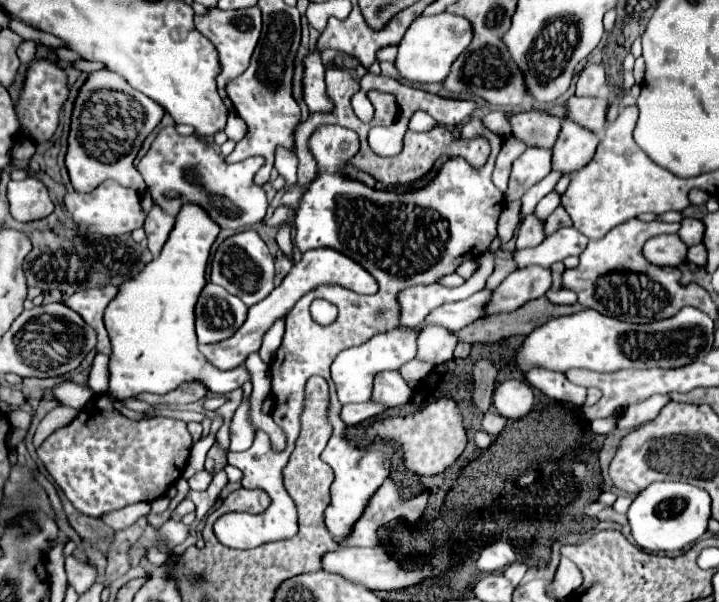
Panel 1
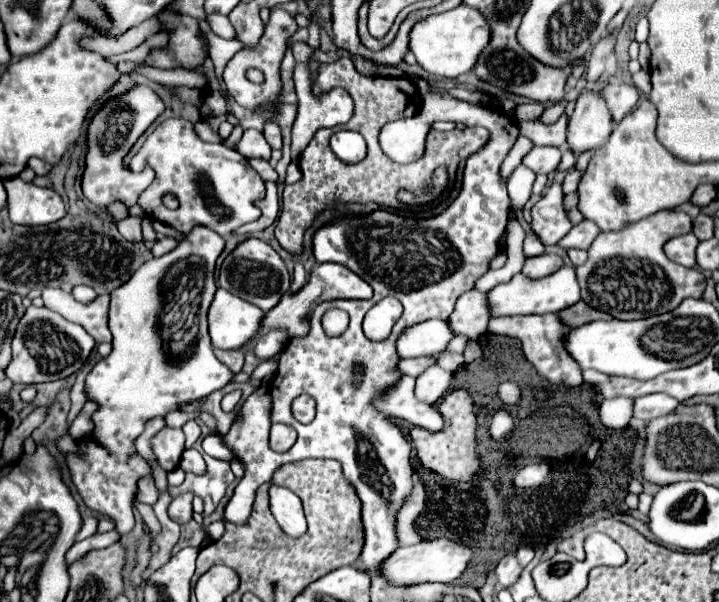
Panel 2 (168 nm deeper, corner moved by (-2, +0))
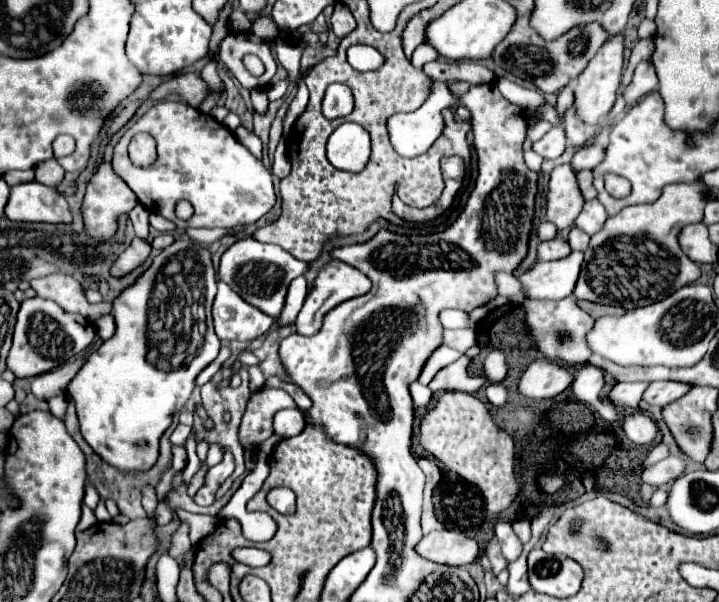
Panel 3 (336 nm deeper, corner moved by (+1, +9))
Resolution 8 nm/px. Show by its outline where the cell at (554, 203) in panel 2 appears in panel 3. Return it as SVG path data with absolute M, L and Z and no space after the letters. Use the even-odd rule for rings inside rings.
M558 165L550 173L548 193L546 193L546 221L554 223L558 229L574 225L574 219L582 211L584 199L580 195L576 175L570 165Z

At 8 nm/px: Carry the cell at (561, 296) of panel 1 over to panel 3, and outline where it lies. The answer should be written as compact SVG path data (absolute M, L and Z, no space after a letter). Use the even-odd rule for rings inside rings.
M572 251L560 261L536 261L528 271L516 273L526 299L564 299L572 295L582 265L582 253Z

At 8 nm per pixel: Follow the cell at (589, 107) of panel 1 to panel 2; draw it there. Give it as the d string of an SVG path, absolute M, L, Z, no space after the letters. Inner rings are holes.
M607 84L603 90L605 102L611 110L613 122L621 122L627 112L631 112L639 100L639 90L631 84Z

